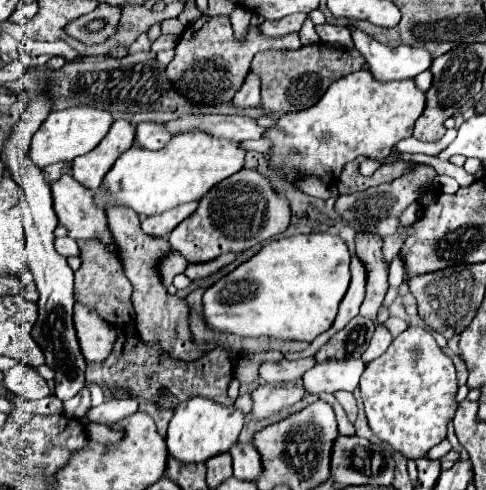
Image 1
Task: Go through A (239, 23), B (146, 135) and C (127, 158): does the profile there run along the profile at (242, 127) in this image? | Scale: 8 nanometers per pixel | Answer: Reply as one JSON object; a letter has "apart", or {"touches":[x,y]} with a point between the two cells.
{"A":"apart","B":{"touches":[166,129]},"C":{"touches":[208,134]}}

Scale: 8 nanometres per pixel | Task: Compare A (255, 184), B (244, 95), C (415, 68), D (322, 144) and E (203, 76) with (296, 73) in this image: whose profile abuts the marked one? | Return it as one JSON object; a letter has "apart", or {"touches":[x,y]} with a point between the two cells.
{"A":"apart","B":{"touches":[260,85]},"C":{"touches":[361,55]},"D":{"touches":[322,95]},"E":{"touches":[270,50]}}

